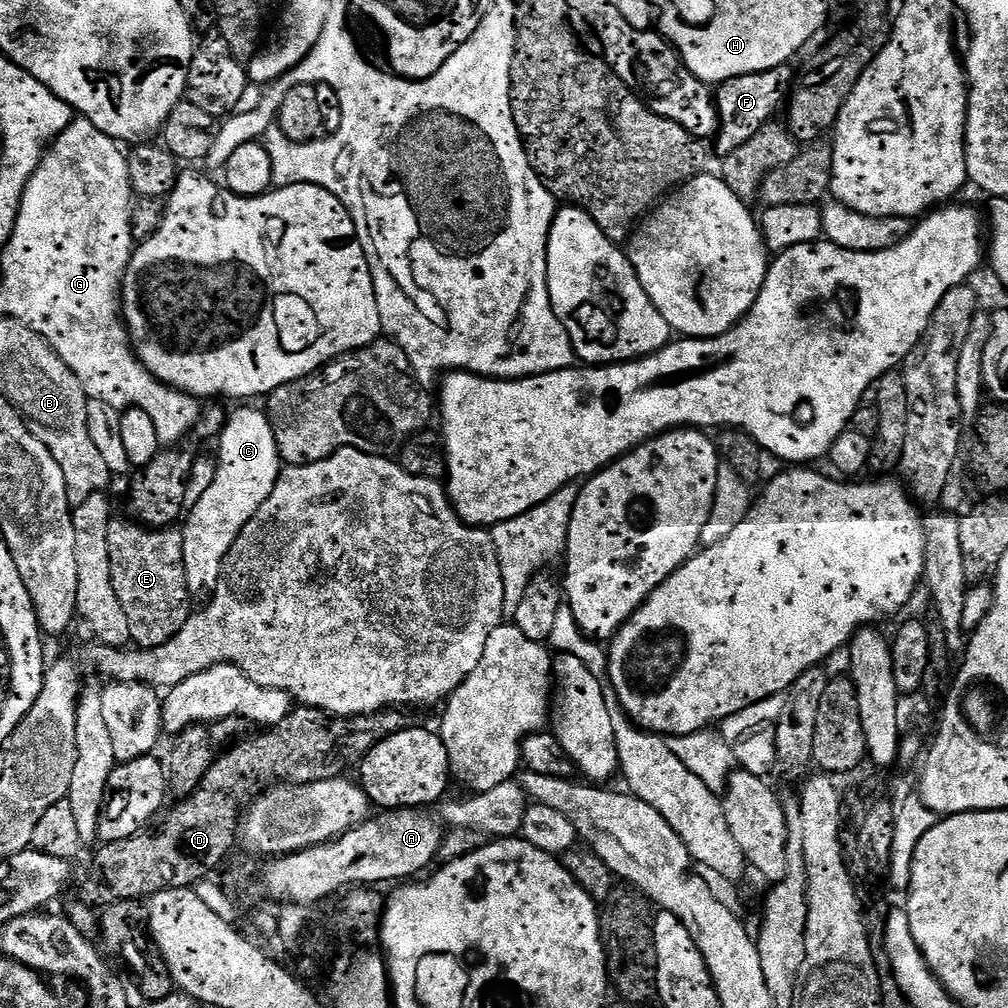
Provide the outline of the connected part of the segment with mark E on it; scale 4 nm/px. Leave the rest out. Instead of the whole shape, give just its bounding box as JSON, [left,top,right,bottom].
[110,518,194,649]

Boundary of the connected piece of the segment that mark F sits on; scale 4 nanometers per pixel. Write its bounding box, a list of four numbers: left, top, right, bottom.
[714,64,794,158]

